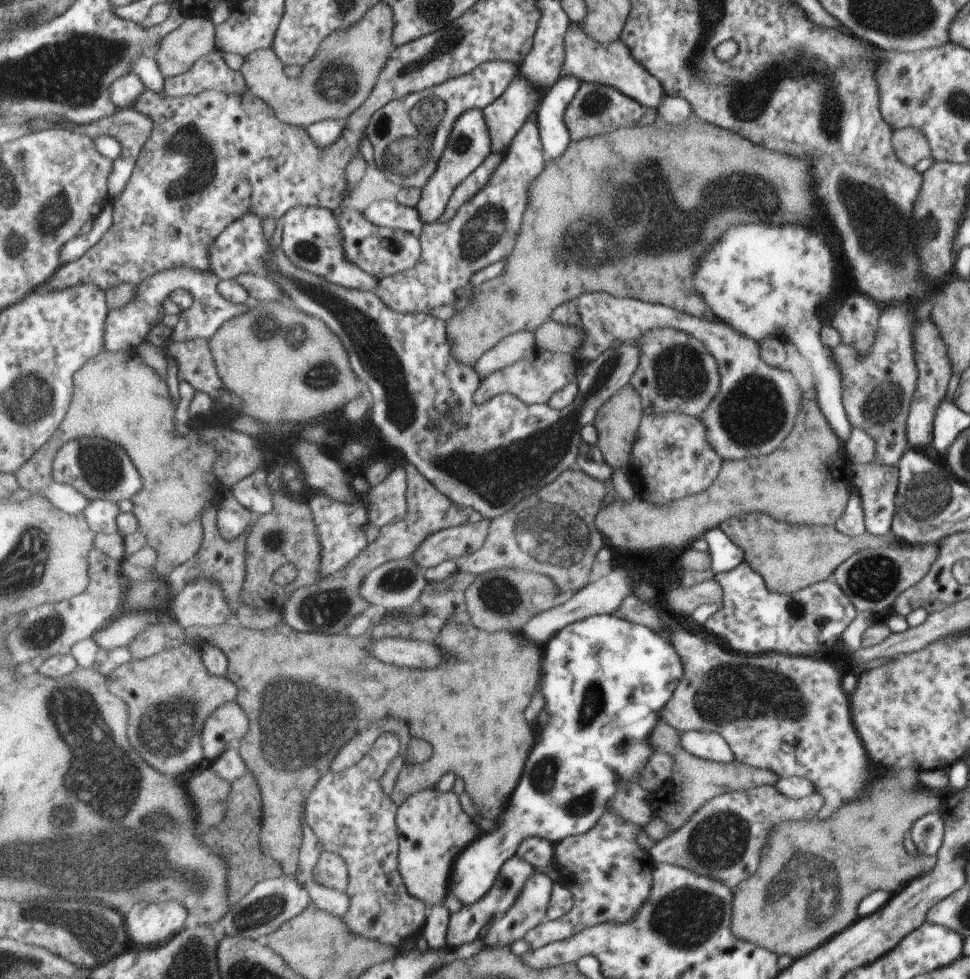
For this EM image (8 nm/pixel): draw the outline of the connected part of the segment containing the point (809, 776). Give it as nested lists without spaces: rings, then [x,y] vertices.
[[[667,622],[667,626],[663,628],[663,634],[667,638],[667,642],[671,644],[671,648],[676,652],[679,657],[680,665],[683,676],[680,678],[679,683],[673,689],[672,695],[666,700],[666,703],[659,710],[659,720],[665,724],[671,725],[677,732],[683,731],[713,731],[719,733],[729,744],[735,759],[740,763],[746,764],[756,769],[765,769],[777,775],[779,779],[786,779],[789,777],[804,778],[808,780],[814,788],[813,794],[819,795],[824,801],[823,807],[820,808],[817,818],[823,819],[825,816],[829,816],[835,808],[839,808],[841,804],[845,804],[847,800],[851,800],[853,796],[859,796],[859,792],[863,790],[863,784],[870,781],[873,772],[876,770],[869,770],[869,762],[867,762],[867,750],[864,746],[861,746],[860,738],[857,738],[855,734],[856,730],[853,730],[851,726],[851,719],[849,718],[849,706],[847,706],[847,696],[841,692],[842,684],[841,676],[839,672],[835,670],[835,667],[827,666],[825,661],[817,662],[807,656],[793,656],[784,655],[781,653],[761,653],[758,655],[750,655],[745,653],[736,653],[733,650],[727,652],[720,648],[715,642],[711,640],[703,640],[695,634],[691,634],[685,631],[682,627],[677,626],[675,622]]]

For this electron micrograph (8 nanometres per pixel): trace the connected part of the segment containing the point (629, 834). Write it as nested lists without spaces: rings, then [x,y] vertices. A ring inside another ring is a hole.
[[[606,811],[591,831],[569,837],[555,845],[562,882],[572,889],[576,903],[565,916],[554,921],[547,920],[524,936],[530,950],[571,939],[601,923],[609,922],[618,926],[634,918],[648,898],[652,884],[653,864],[641,848],[642,828],[640,824],[630,823]]]

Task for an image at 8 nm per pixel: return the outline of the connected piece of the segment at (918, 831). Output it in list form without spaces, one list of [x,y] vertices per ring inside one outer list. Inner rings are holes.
[[[927,814],[913,822],[913,832],[909,832],[917,852],[933,856],[942,843],[943,822],[939,814]]]

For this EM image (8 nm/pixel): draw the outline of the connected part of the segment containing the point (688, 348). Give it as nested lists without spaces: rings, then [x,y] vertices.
[[[652,328],[648,332],[645,331],[636,341],[629,342],[640,348],[636,370],[632,372],[629,384],[640,393],[643,414],[677,411],[699,419],[719,390],[719,370],[716,368],[715,358],[704,345],[689,333],[674,328]]]

